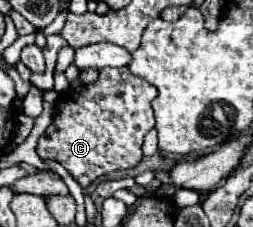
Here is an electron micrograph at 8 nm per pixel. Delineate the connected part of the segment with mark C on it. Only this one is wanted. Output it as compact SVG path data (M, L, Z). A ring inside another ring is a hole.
M103 68L99 70L99 80L93 86L83 86L81 90L69 88L67 92L63 92L55 104L57 114L53 118L53 122L49 124L49 128L43 132L43 136L39 138L37 144L37 154L45 160L57 160L61 162L73 178L85 174L91 180L97 180L113 170L121 170L121 168L131 168L135 164L139 164L143 152L143 136L155 128L155 116L153 116L153 108L151 102L157 96L157 88L149 82L143 82L143 78L137 78L129 72L129 68Z

